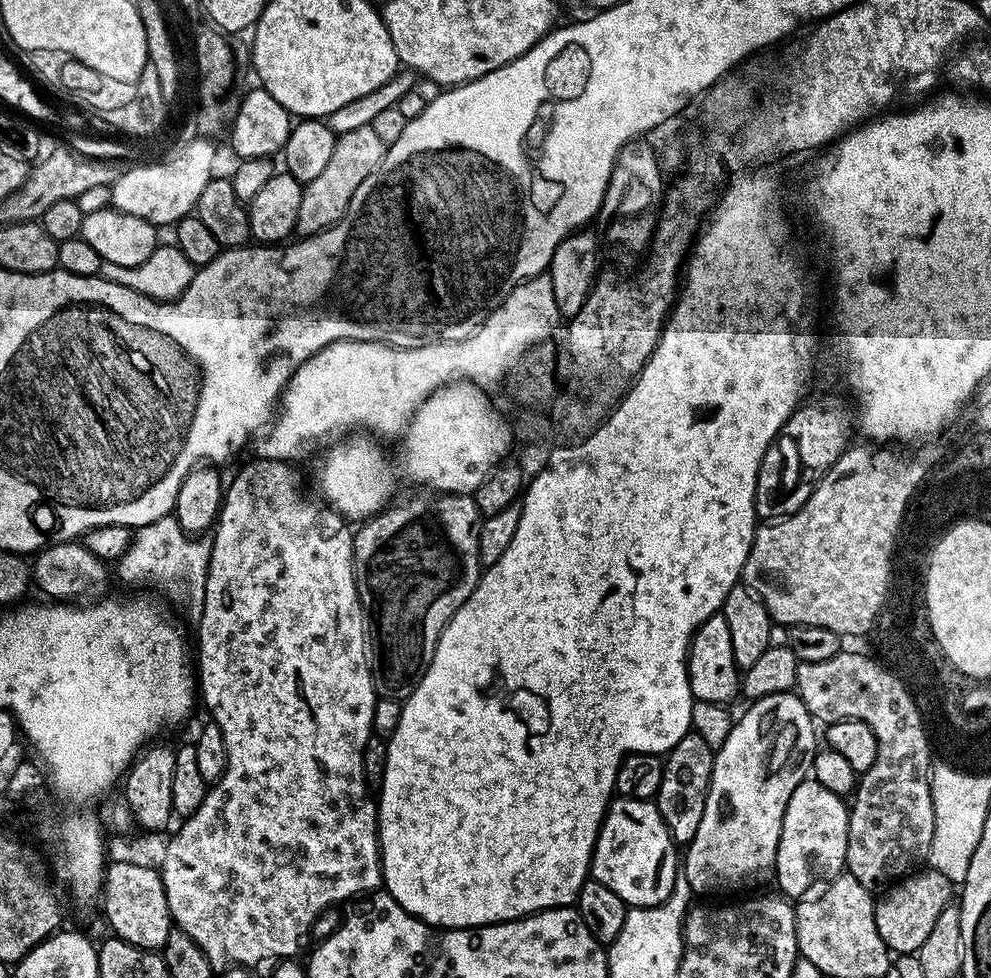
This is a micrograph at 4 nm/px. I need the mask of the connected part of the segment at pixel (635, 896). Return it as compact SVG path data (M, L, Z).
M616 796L604 813L596 845L592 847L591 879L610 886L627 905L649 908L672 896L677 875L678 845L672 840L666 822L662 822L655 803Z

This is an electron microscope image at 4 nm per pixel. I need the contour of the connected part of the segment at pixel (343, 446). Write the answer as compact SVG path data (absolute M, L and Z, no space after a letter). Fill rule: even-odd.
M352 434L339 442L333 443L329 447L332 449L324 456L324 469L320 472L320 488L324 491L325 496L323 496L323 499L331 507L335 508L344 517L345 521L352 522L352 520L356 520L355 522L363 522L368 517L375 516L383 508L388 507L394 493L397 491L397 489L395 490L396 472L392 469L391 462L384 457L383 450L375 442L377 443L371 435Z

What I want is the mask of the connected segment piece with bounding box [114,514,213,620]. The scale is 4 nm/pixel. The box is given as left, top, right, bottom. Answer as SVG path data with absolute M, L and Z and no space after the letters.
M169 514L135 529L130 546L115 563L114 570L116 568L119 576L126 582L166 589L170 599L184 602L192 620L198 620L204 609L205 584L212 552L212 533L191 536L182 530L176 516Z

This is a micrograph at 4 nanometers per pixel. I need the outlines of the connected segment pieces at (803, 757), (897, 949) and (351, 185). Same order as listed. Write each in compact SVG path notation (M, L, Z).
M795 691L783 692L782 694L770 694L761 700L751 701L747 705L748 709L741 714L740 718L733 723L729 736L722 746L714 752L712 761L712 777L708 787L708 797L706 798L706 810L702 810L702 823L698 826L698 834L686 846L685 854L682 856L682 874L686 882L690 882L693 893L700 898L712 898L719 888L744 888L747 884L760 884L763 880L771 881L774 876L776 866L776 855L778 854L778 838L782 834L782 818L786 814L786 806L790 802L790 794L794 794L796 787L805 780L812 771L812 759L818 751L816 744L816 728L814 717L806 710L806 706L801 702Z
M924 868L915 871L890 889L887 889L876 900L875 925L889 951L895 955L913 955L926 942L931 927L934 926L942 910L951 903L953 881L950 881L941 871Z
M371 126L341 132L336 137L334 154L330 154L330 162L318 178L303 185L302 206L298 206L298 222L296 232L301 237L316 236L348 213L350 198L354 198L354 190L362 186L362 182L373 170L384 161L386 146L378 134L374 134Z

